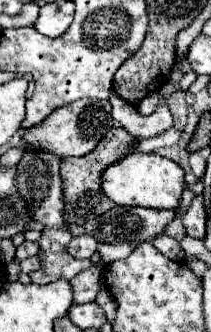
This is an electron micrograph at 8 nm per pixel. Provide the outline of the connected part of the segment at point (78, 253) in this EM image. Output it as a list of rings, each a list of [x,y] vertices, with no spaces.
[[[80,234],[68,242],[68,254],[72,258],[90,258],[96,252],[96,246],[98,246],[98,242],[94,236]]]

